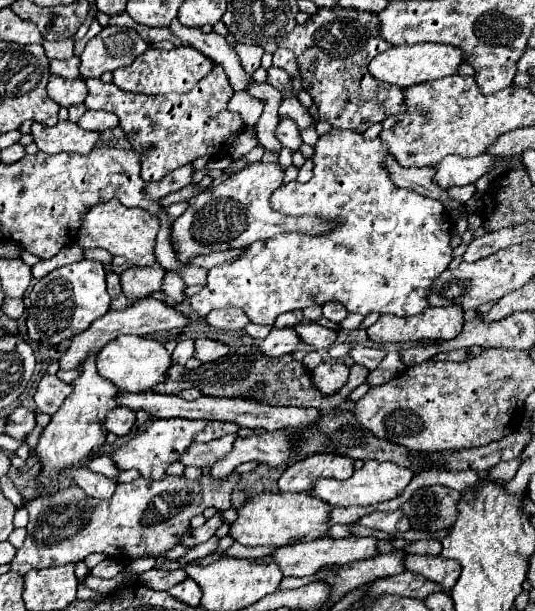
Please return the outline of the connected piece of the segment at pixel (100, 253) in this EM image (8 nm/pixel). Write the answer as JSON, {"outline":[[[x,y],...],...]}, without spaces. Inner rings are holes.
{"outline":[[[101,248],[84,250],[84,258],[99,261],[103,263],[106,273],[112,271],[111,262],[113,256],[106,250]]]}

